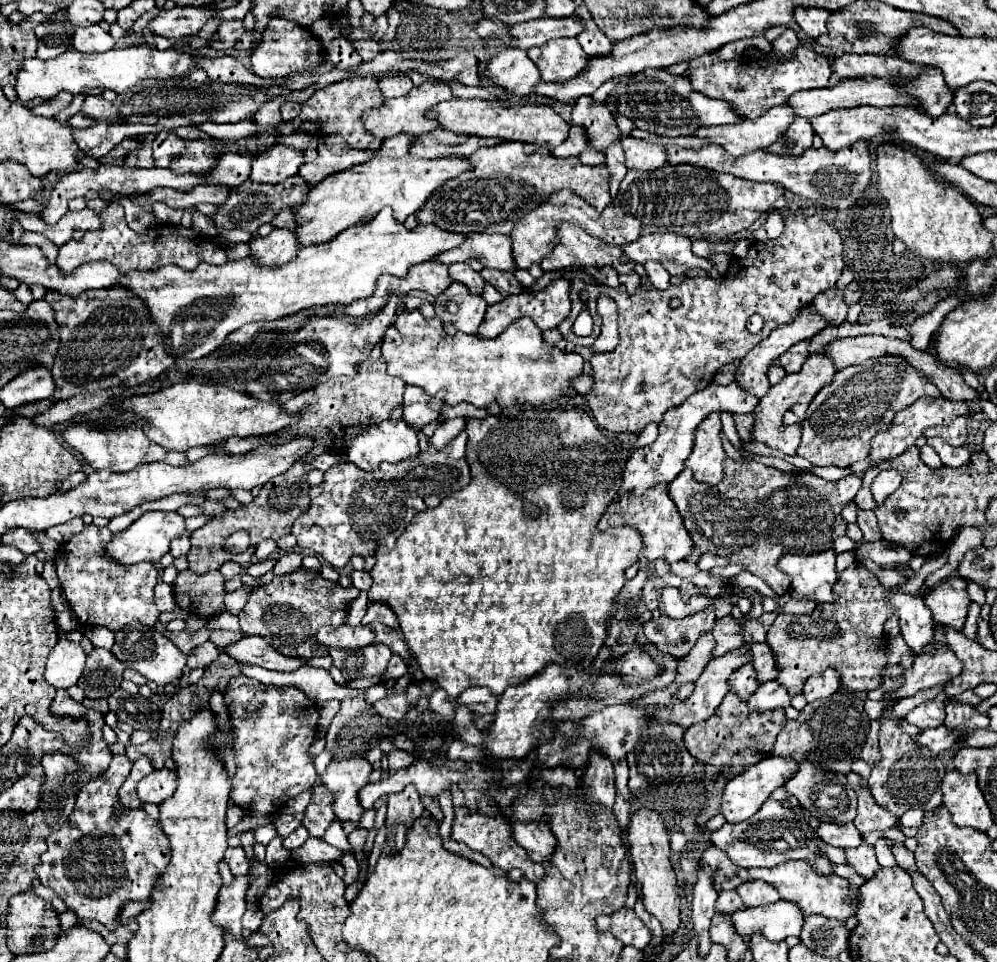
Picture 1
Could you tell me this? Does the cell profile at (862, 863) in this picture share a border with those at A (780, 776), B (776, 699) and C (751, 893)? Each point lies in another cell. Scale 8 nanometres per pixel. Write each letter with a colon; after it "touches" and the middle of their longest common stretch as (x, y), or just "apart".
A: apart
B: apart
C: apart

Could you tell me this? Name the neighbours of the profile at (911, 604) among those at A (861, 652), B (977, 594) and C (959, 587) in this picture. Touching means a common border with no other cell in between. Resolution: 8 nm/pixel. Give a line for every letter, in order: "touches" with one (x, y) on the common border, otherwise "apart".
A: touches (893, 593)
B: apart
C: touches (930, 611)

